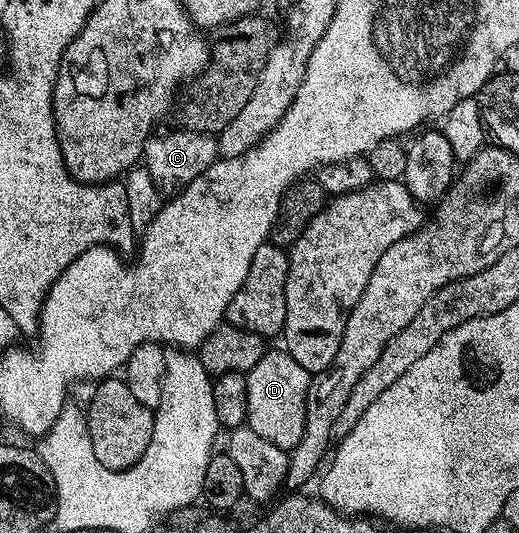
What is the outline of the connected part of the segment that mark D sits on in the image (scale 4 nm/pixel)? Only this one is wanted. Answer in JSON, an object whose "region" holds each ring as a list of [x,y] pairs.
{"region":[[[269,349],[262,356],[262,360],[258,360],[258,364],[254,364],[254,368],[248,371],[246,377],[248,380],[248,420],[246,425],[254,432],[258,432],[258,436],[270,440],[270,444],[278,444],[278,448],[290,452],[296,447],[298,440],[302,440],[302,432],[306,428],[306,400],[310,381],[308,370],[302,368],[302,364],[298,364],[298,360],[294,360],[283,349]]]}

